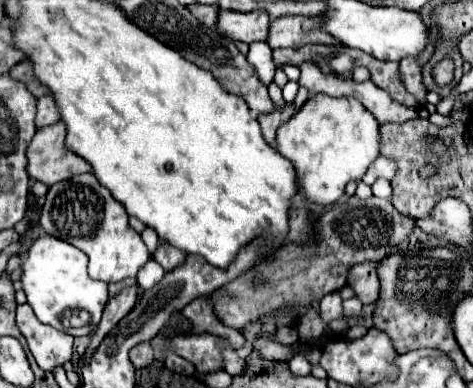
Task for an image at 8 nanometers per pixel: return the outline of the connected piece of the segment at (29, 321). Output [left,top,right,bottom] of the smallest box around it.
[16,303,74,371]

